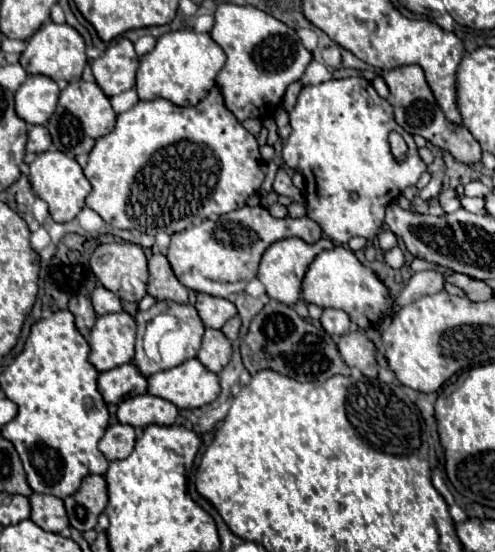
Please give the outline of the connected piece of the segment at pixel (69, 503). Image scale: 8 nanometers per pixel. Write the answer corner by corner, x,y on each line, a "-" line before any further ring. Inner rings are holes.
88,475
78,493
64,499
66,513
70,517
70,525
84,533
96,527
98,517
104,513
108,505
108,489
106,479
100,475

